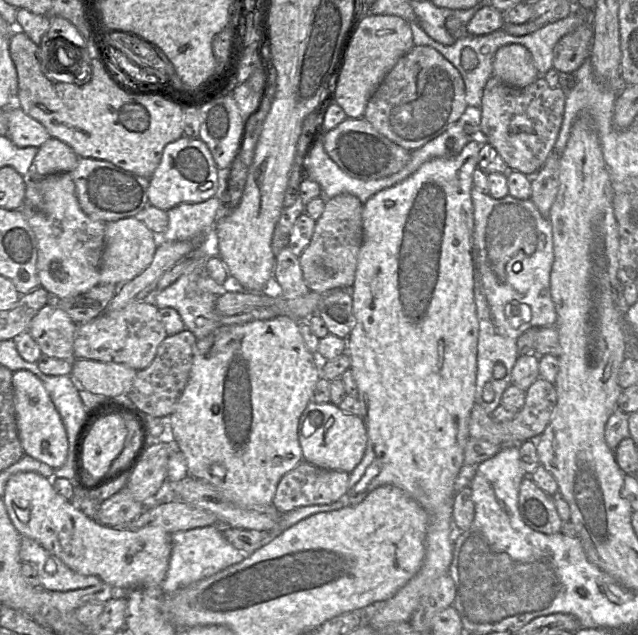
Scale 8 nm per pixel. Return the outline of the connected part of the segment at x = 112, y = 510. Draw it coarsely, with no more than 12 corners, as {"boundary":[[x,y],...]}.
{"boundary":[[126,487],[98,505],[96,520],[125,527],[146,508]]}

